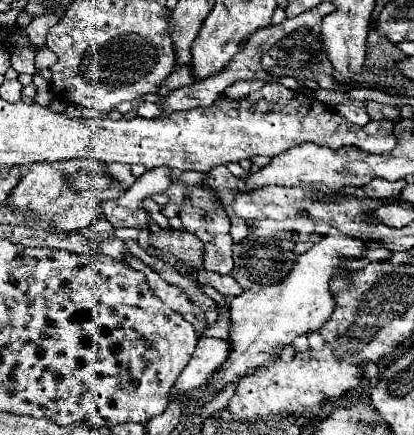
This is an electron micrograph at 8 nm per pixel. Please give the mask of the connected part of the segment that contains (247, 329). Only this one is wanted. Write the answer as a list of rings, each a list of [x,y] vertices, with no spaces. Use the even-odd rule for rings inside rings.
[[[330,228],[326,236],[320,238],[308,252],[300,254],[294,262],[290,274],[270,286],[252,286],[250,290],[234,296],[230,300],[230,318],[234,326],[230,328],[230,356],[216,372],[214,380],[208,384],[208,392],[220,392],[228,382],[242,378],[258,366],[266,366],[276,360],[278,348],[290,344],[296,336],[302,336],[310,330],[320,330],[330,314],[334,314],[334,294],[330,290],[330,282],[336,276],[350,276],[352,272],[344,266],[350,260],[360,260],[370,252],[372,240],[346,238],[338,228]]]

